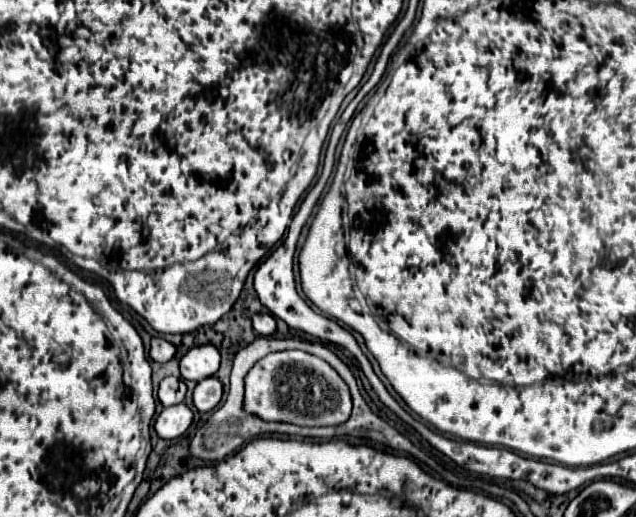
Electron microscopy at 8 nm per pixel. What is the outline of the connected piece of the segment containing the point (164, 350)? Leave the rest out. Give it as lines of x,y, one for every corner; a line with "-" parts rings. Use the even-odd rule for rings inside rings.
151,338
151,350
149,356
155,362
169,362
175,356
175,346
163,338

